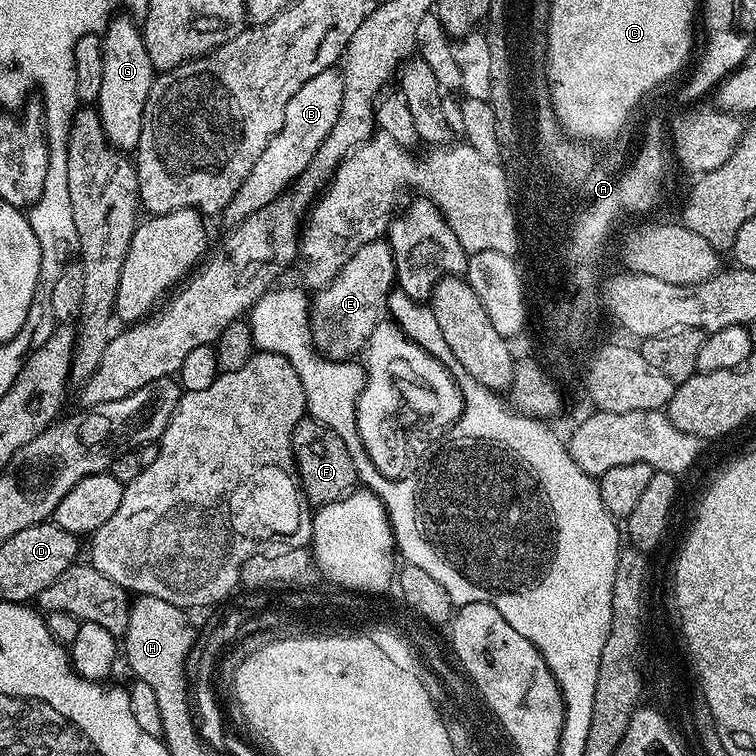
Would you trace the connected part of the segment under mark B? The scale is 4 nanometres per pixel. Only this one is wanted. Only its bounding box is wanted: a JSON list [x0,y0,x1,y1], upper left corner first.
[222,68,343,225]

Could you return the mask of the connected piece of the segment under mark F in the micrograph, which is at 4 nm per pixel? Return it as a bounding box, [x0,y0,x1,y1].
[292,418,357,505]

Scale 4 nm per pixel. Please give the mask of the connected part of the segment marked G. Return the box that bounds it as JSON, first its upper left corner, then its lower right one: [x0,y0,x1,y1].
[95,14,158,154]

